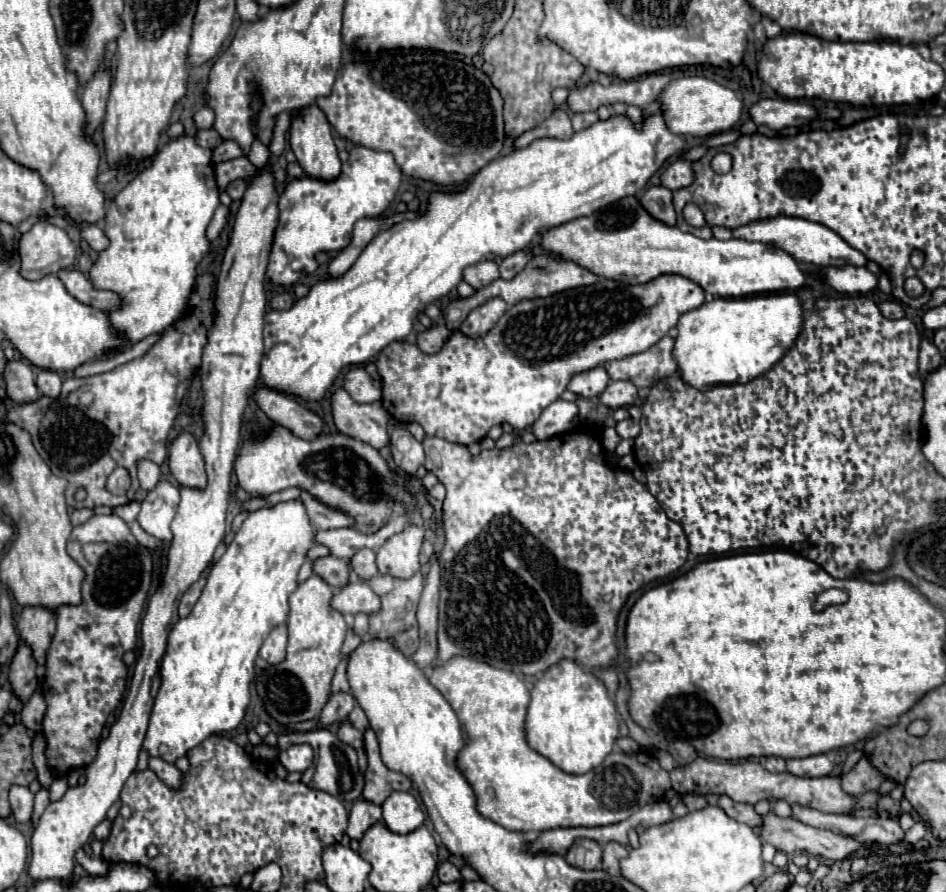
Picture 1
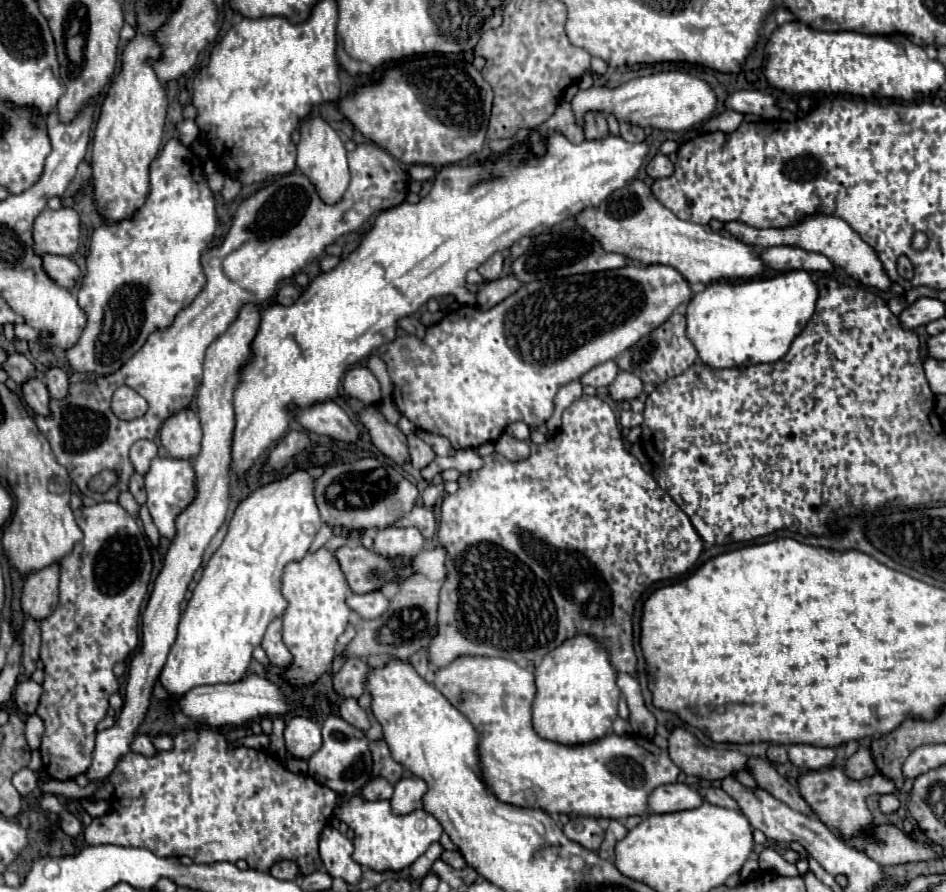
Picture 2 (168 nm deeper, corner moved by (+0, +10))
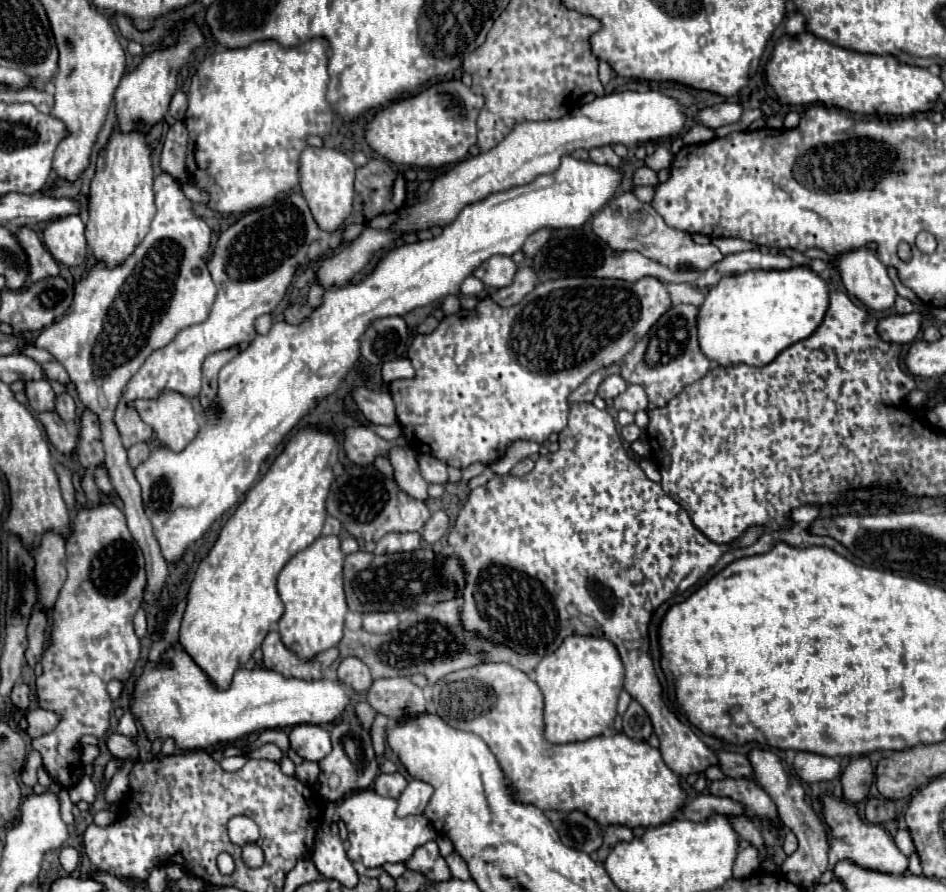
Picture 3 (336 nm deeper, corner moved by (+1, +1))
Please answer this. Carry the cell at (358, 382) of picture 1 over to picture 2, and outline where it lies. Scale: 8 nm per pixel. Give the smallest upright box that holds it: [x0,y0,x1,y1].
[344,367,382,405]

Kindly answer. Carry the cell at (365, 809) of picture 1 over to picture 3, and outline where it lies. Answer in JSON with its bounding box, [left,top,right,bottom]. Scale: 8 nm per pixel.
[373,772,407,798]

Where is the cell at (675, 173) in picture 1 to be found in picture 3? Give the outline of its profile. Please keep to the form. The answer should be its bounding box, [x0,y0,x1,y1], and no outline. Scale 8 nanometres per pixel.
[633,166,659,186]

